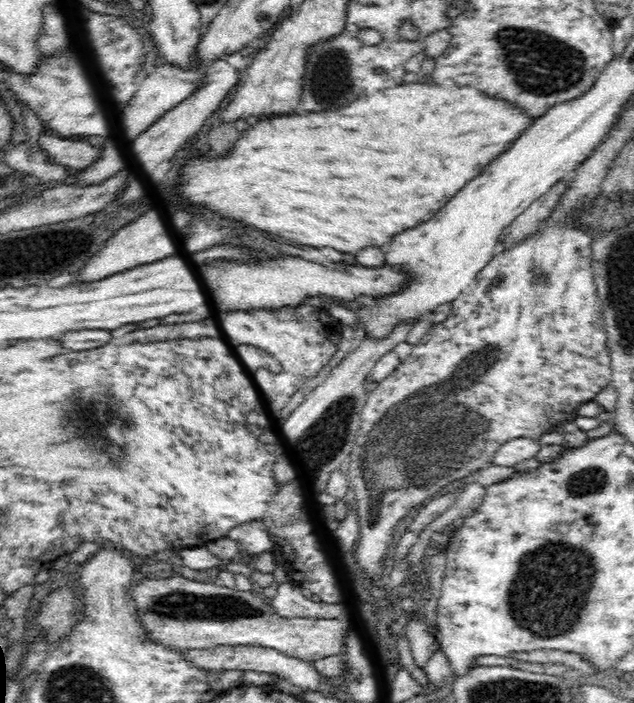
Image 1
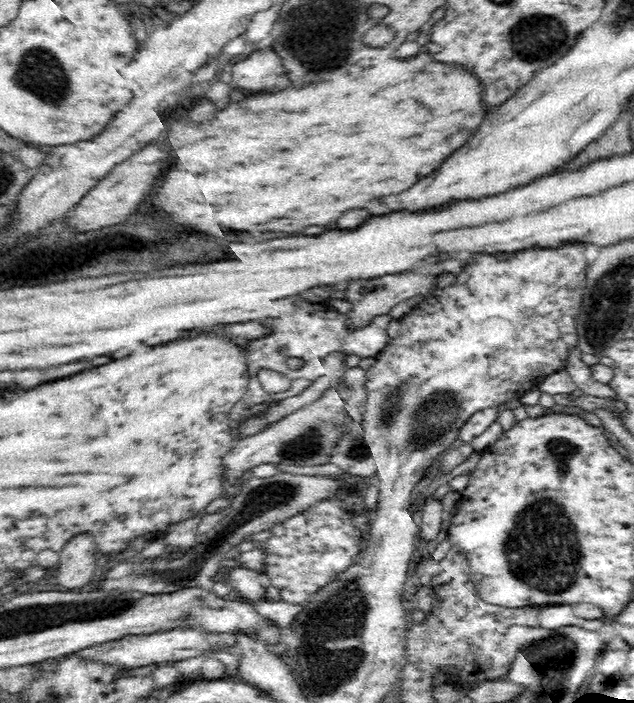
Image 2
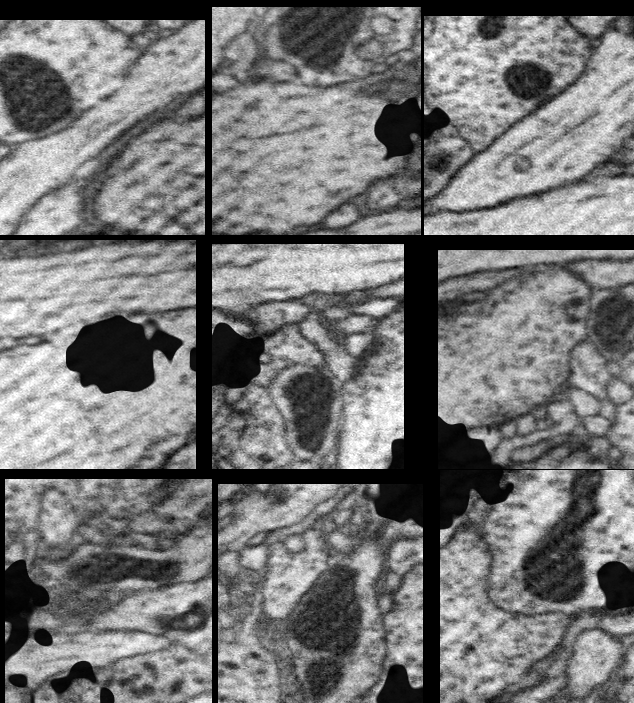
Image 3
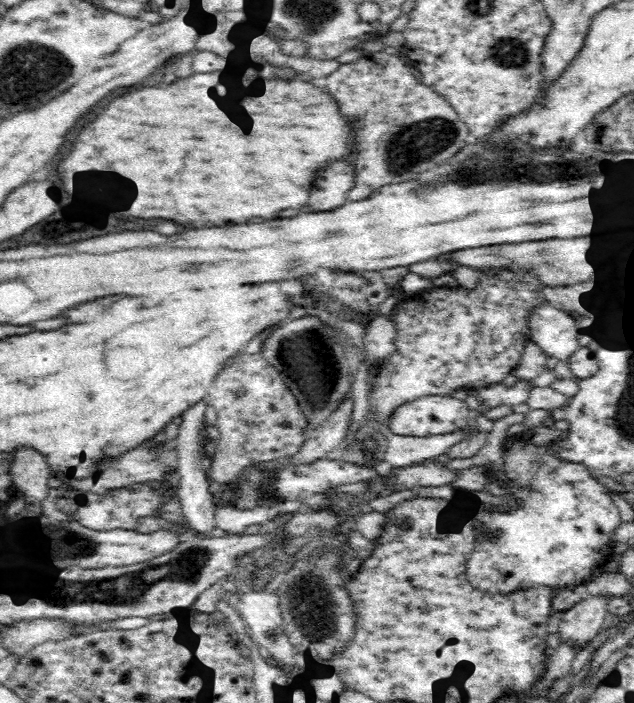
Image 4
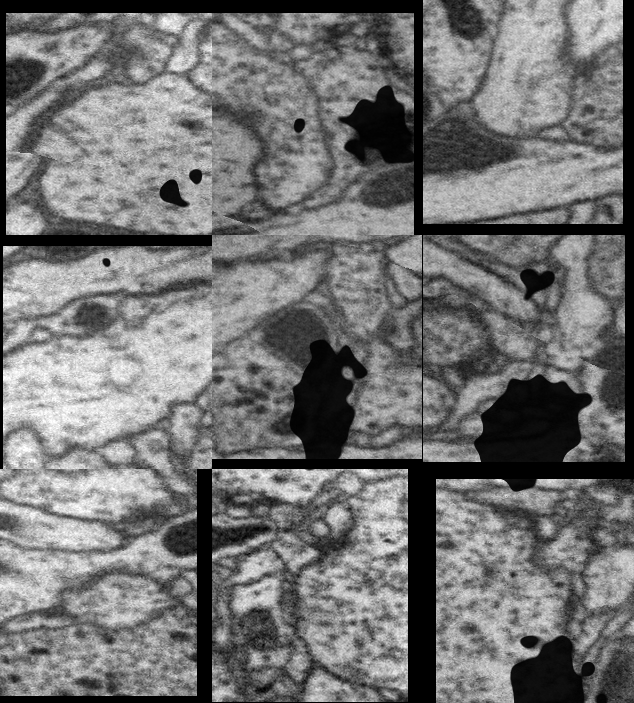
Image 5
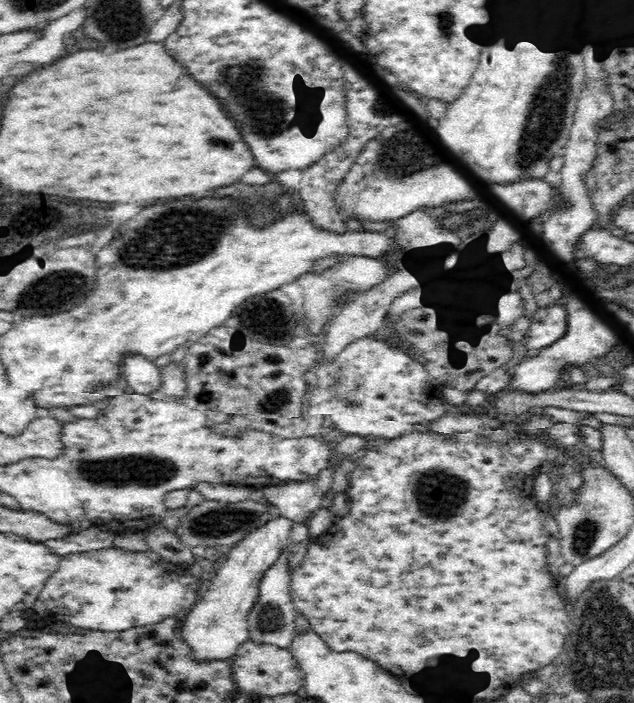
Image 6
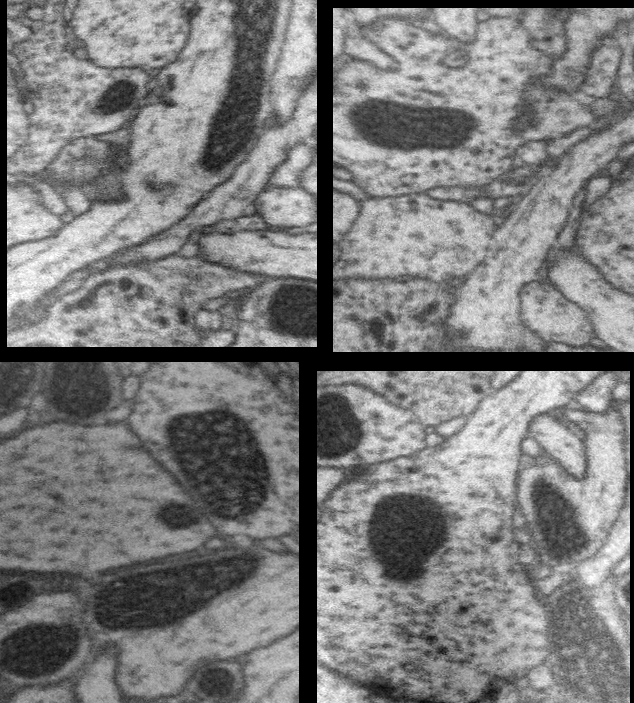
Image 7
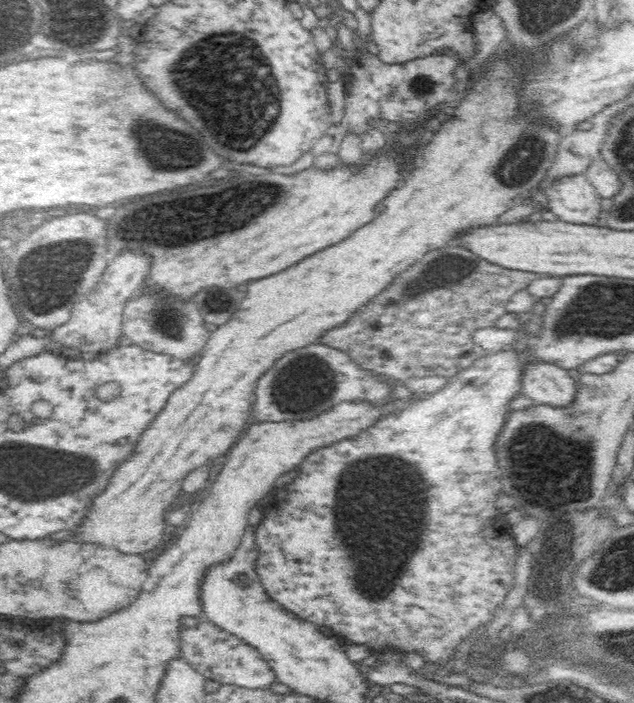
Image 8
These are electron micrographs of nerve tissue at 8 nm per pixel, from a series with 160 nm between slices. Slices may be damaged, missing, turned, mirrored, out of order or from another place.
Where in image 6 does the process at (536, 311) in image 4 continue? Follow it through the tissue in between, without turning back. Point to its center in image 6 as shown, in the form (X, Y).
(419, 234)

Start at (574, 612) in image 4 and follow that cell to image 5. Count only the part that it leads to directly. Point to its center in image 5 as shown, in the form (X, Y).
(611, 572)

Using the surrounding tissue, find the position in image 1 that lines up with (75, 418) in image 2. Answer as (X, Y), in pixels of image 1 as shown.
(74, 376)

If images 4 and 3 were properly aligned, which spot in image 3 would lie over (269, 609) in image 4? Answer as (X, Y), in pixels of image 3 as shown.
(275, 624)

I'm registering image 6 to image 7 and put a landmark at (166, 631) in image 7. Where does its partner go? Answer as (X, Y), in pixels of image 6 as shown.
(186, 255)

